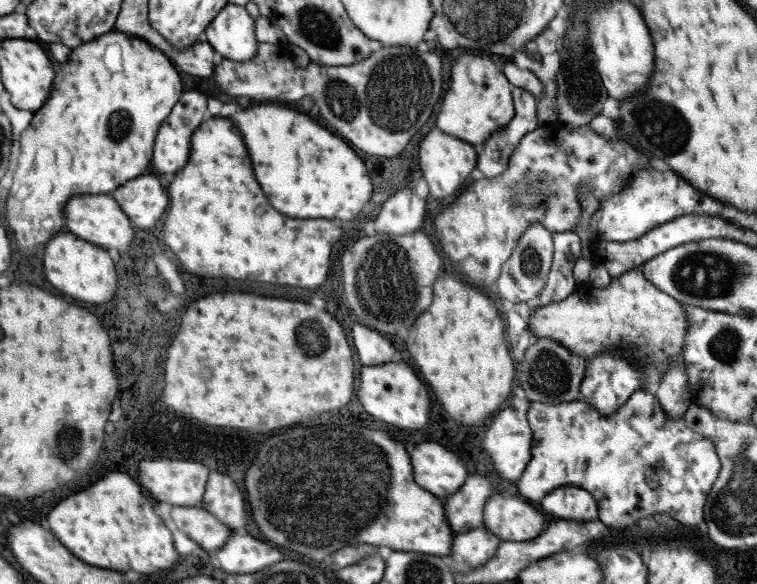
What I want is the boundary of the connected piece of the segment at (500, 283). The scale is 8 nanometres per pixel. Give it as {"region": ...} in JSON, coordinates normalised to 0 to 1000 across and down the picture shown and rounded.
{"region":[[[703,380],[683,409],[675,438],[663,452],[654,481],[657,503],[668,521],[694,517],[717,497],[728,455],[731,420],[728,399],[716,384]]]}

